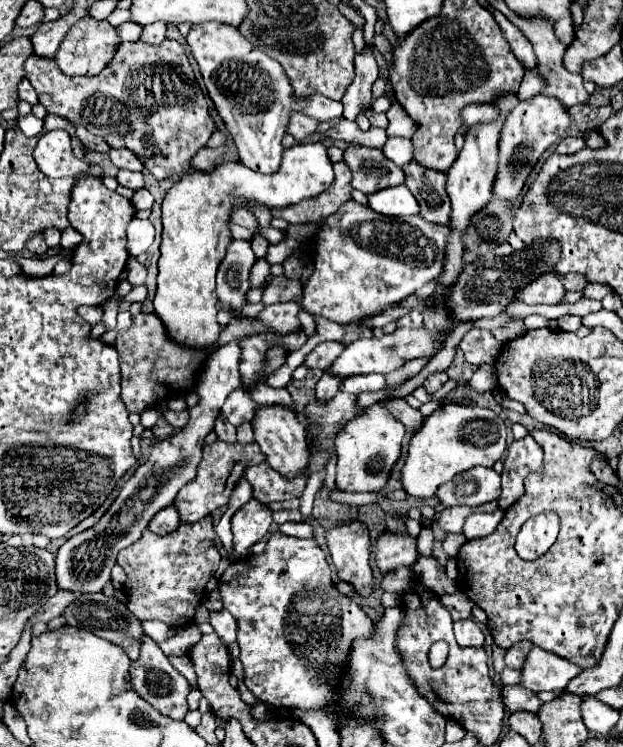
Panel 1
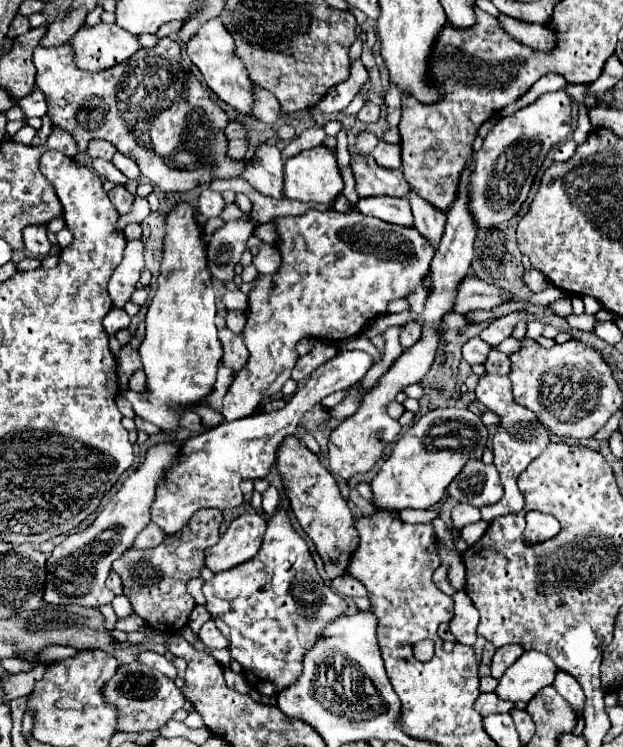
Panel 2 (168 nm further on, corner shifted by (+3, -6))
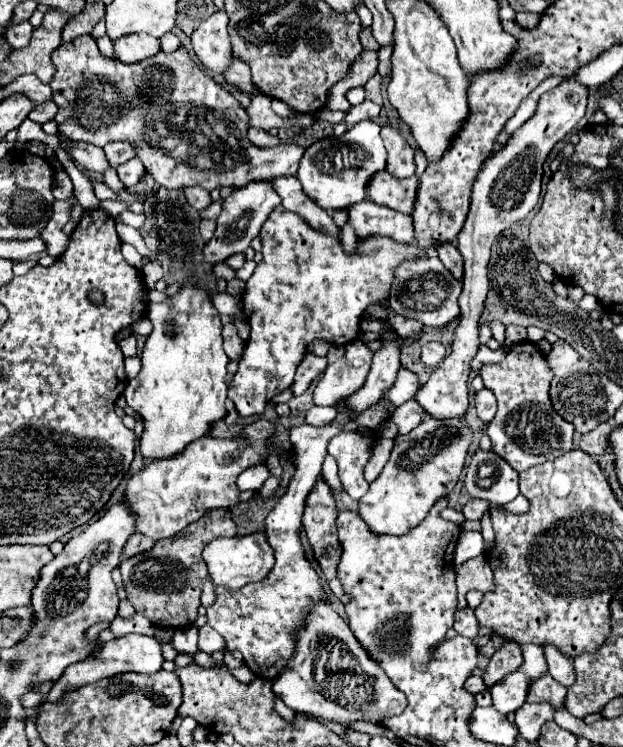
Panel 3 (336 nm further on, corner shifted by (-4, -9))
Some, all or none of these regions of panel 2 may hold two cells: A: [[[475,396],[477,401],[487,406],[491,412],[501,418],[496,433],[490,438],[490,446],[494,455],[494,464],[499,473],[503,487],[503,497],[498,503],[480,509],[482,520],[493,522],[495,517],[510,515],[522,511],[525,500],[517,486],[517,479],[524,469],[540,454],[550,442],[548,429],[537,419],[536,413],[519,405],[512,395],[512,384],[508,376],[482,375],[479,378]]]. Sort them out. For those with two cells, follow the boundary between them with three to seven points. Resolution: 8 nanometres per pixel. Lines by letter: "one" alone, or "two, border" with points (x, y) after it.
A: one

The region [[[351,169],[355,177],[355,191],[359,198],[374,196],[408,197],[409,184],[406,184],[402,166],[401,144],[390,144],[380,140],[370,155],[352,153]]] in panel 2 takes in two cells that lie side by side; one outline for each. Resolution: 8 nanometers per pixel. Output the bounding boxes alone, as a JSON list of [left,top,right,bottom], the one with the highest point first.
[[372,140,402,169],[350,152,410,198]]

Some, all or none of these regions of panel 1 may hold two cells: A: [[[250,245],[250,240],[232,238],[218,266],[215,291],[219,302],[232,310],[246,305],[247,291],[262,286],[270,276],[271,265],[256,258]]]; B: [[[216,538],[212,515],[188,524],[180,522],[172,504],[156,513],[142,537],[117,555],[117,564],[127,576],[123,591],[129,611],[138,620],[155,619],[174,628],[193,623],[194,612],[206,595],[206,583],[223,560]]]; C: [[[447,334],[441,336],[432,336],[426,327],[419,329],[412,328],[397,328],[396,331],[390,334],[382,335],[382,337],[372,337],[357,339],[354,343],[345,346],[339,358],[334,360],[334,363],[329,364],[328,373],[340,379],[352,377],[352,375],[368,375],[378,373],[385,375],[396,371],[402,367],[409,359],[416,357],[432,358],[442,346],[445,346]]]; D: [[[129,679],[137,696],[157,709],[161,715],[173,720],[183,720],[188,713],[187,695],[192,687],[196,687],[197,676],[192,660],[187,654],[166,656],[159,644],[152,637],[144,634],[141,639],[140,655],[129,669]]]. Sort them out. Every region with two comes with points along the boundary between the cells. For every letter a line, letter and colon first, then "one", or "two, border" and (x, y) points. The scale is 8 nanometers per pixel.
A: two, border (256, 258), (250, 267), (248, 276), (248, 283), (251, 287)
B: two, border (181, 524), (172, 532), (163, 535), (147, 530)
C: one
D: two, border (167, 656), (168, 661), (192, 686)

